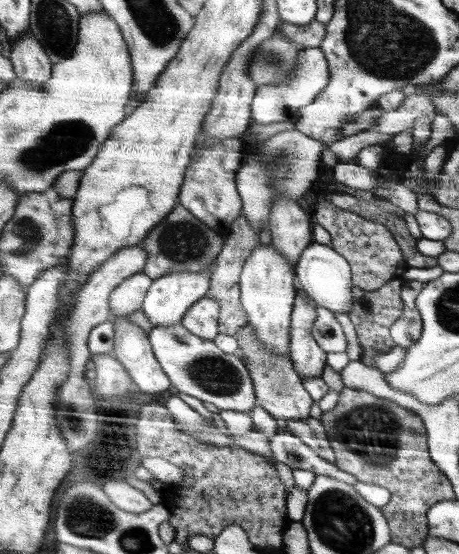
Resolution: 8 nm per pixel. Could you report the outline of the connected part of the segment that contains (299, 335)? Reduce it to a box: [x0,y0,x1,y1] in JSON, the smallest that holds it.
[290,294,328,383]

